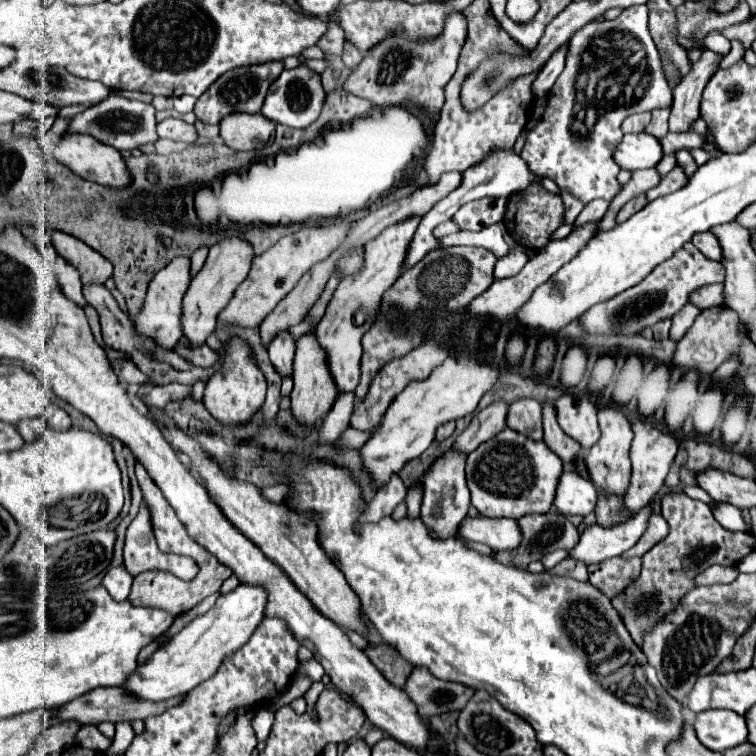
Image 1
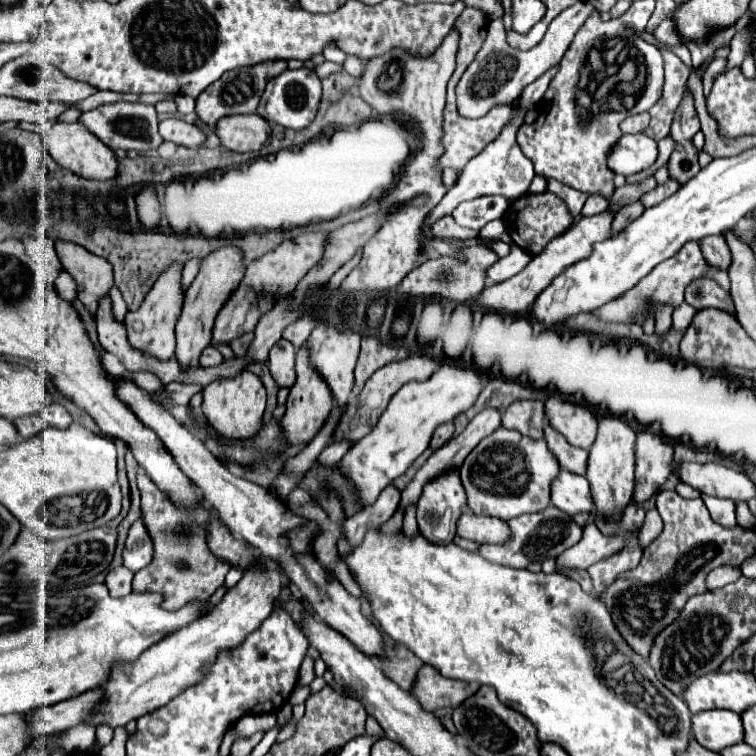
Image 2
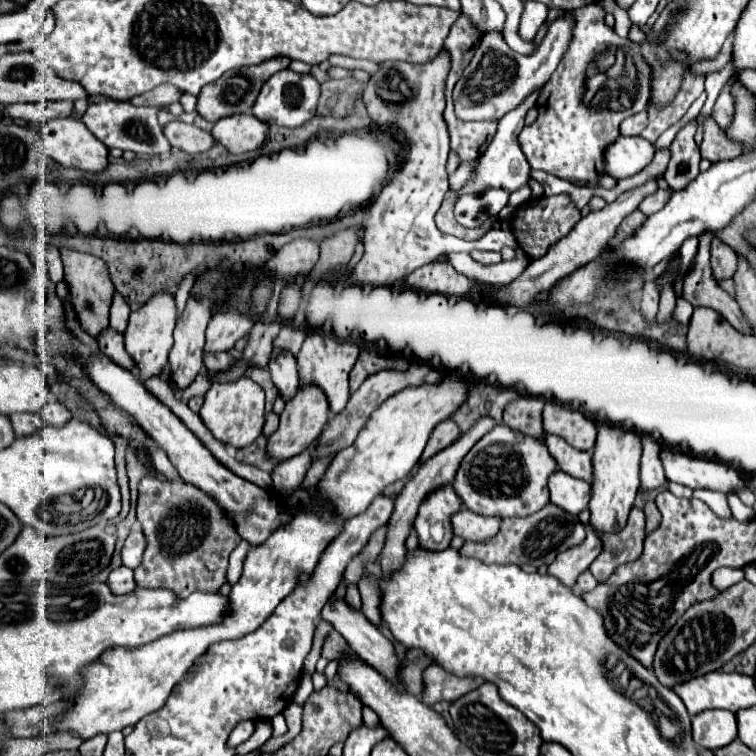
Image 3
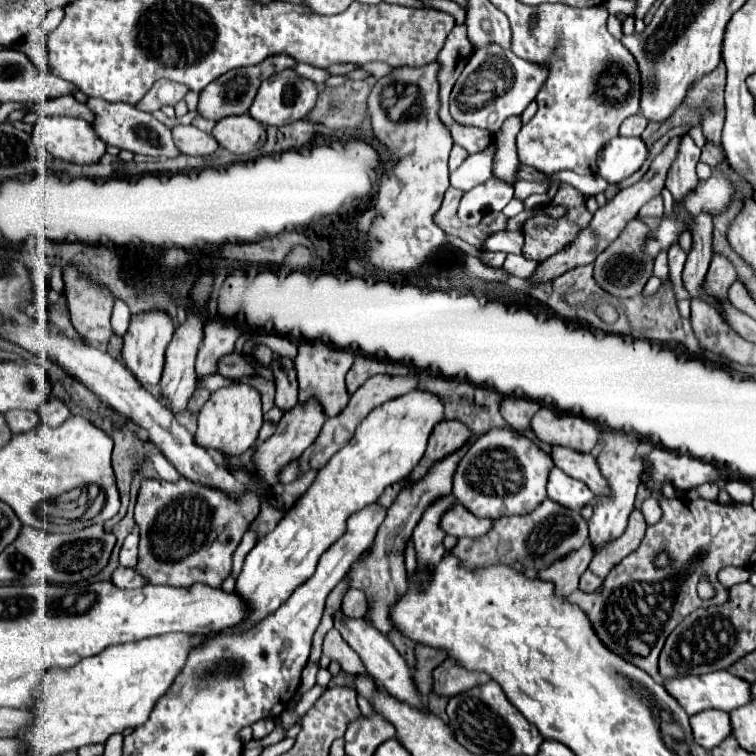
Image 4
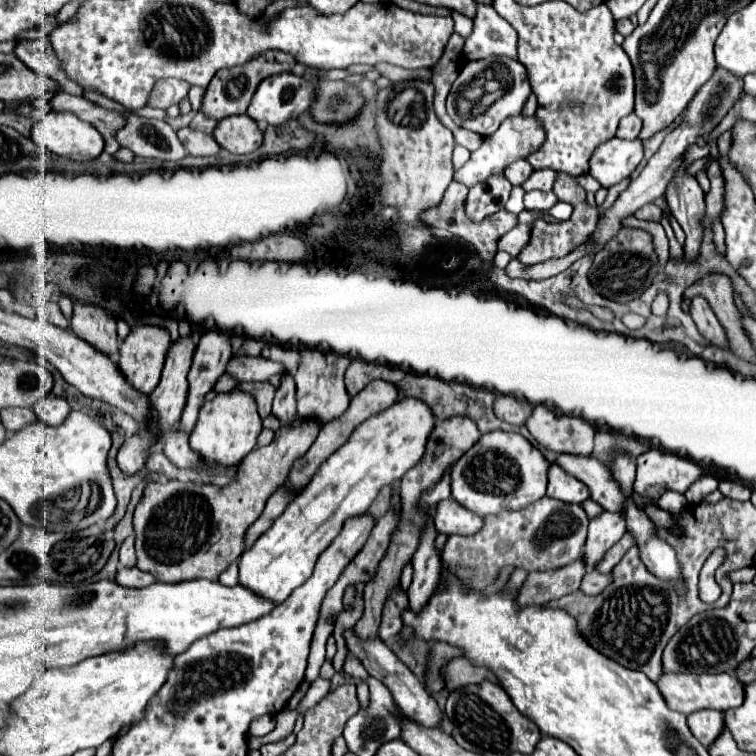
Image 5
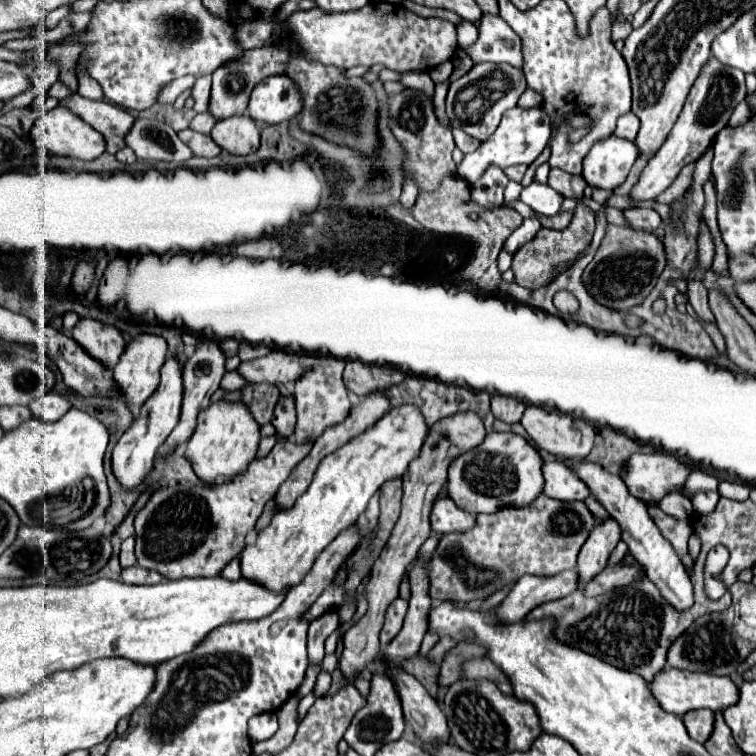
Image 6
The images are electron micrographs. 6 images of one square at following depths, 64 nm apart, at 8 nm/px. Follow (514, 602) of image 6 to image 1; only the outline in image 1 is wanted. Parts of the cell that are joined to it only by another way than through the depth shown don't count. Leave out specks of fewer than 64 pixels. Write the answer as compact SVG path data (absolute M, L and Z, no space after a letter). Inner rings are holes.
M652 504L642 508L630 520L604 528L604 526L590 526L584 530L580 542L570 550L574 560L582 560L586 564L604 562L608 558L620 556L628 548L632 548L648 528L648 518L654 514Z

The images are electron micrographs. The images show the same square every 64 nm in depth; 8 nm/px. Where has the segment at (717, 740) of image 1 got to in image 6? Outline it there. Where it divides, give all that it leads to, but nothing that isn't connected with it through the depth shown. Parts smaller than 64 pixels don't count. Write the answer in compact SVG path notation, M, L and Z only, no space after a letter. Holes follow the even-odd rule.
M692 710L692 712L686 712L682 716L684 720L684 726L688 730L688 734L704 744L708 740L708 736L712 736L712 724L714 724L714 712L708 712L708 710Z

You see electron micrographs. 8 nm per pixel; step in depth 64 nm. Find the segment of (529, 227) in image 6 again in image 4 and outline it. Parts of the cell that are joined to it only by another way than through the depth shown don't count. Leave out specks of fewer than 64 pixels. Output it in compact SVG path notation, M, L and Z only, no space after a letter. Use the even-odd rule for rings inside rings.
M494 232L488 240L484 240L484 250L494 250L494 252L514 252L522 254L522 232Z

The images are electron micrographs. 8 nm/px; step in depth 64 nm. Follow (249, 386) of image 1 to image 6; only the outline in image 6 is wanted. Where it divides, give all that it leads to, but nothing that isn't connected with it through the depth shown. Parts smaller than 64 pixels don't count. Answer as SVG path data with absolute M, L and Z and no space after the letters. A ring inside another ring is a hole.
M222 398L200 412L198 426L186 444L186 458L192 462L198 478L204 484L212 486L216 484L218 476L226 476L228 480L238 476L248 466L248 460L256 456L258 442L260 426L256 424L256 420L252 420L252 412L248 412L248 408L240 404L240 400L230 402Z

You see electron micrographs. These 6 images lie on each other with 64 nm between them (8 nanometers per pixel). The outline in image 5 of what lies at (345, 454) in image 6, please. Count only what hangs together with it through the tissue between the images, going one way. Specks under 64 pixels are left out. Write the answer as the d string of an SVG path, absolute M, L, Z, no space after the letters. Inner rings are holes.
M398 400L384 412L364 420L348 442L318 468L318 474L288 504L284 514L274 520L272 528L240 556L240 584L272 600L276 606L282 604L294 588L312 576L318 556L340 534L346 518L364 514L376 500L380 488L402 480L412 464L424 456L434 422L436 416L420 400Z

